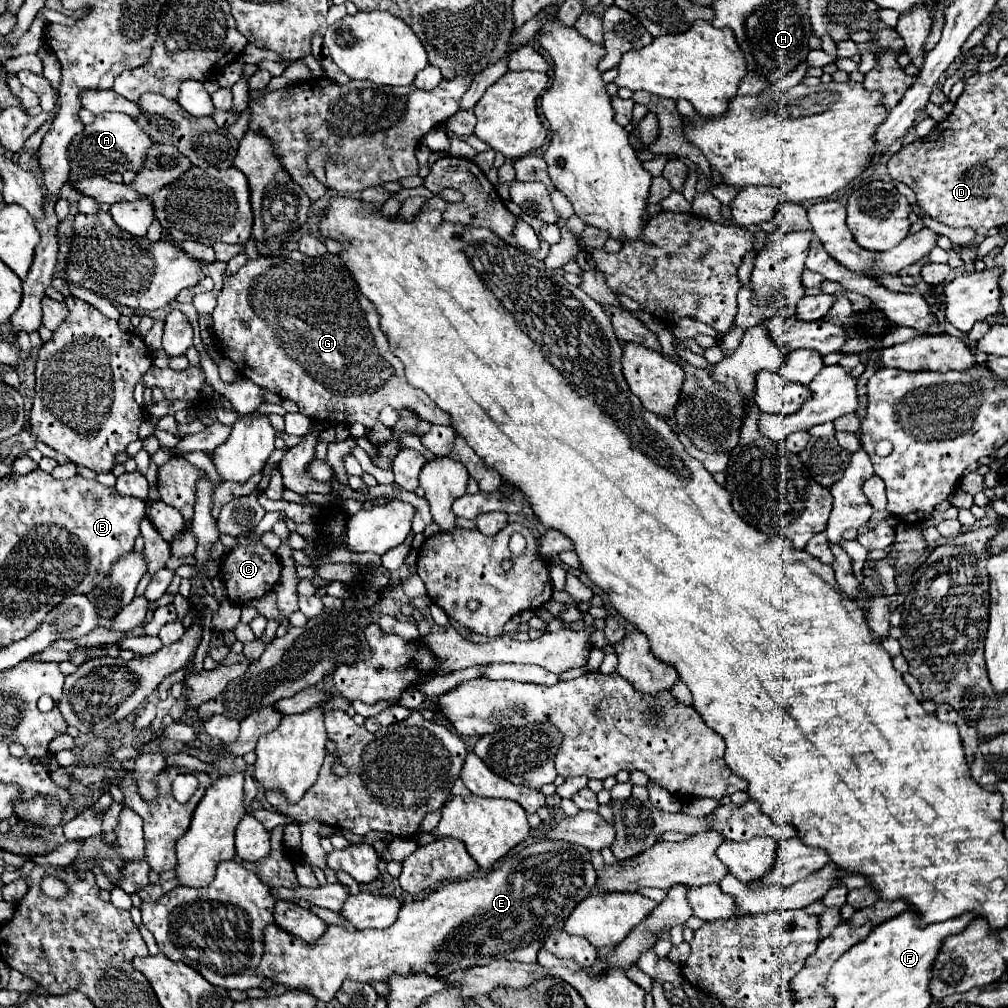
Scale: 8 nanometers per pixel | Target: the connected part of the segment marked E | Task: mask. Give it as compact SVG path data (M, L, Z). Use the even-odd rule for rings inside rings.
M543 839L543 841L537 841L533 845L527 845L519 855L513 855L511 859L505 861L505 865L501 865L499 869L491 871L485 877L471 877L467 881L451 881L447 885L441 885L437 891L433 891L423 901L409 901L409 903L405 903L401 907L401 913L397 915L397 921L391 927L387 927L387 929L363 929L363 931L349 933L343 927L331 925L331 927L327 927L327 933L323 935L323 939L319 939L315 943L305 943L305 941L301 941L297 937L291 937L289 933L281 931L277 925L271 923L271 925L265 927L265 933L263 933L265 953L261 957L261 965L257 967L257 973L265 973L265 977L271 979L273 985L285 985L289 989L305 989L307 993L313 993L313 997L317 997L319 1001L329 1003L335 997L337 989L341 987L341 983L345 979L349 979L349 981L361 981L361 983L373 983L373 981L383 981L385 983L385 981L389 981L391 975L417 975L417 973L425 973L425 975L431 975L431 977L447 977L449 973L453 973L457 969L469 969L469 967L475 967L475 965L487 965L489 961L495 961L495 959L521 961L521 963L537 963L537 951L543 947L545 937L549 937L551 933L563 931L563 925L565 925L567 917L577 907L577 903L581 903L593 891L595 881L597 881L597 873L595 873L593 865L591 865L591 855L589 855L589 851L585 847L573 845L573 843L565 843L565 841Z

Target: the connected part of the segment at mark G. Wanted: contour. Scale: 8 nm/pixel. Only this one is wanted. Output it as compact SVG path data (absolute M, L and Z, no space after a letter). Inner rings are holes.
M291 251L275 259L249 259L233 277L223 276L223 291L219 293L217 307L211 315L215 337L221 343L219 349L235 363L237 371L255 373L245 377L283 399L295 401L299 413L311 419L373 427L375 435L371 439L377 443L389 437L387 427L379 421L379 413L385 405L409 409L433 425L451 425L447 413L437 409L421 389L415 389L405 381L403 365L391 355L389 341L379 329L379 315L373 303L361 295L339 255L327 253L321 259L311 259L299 251Z

